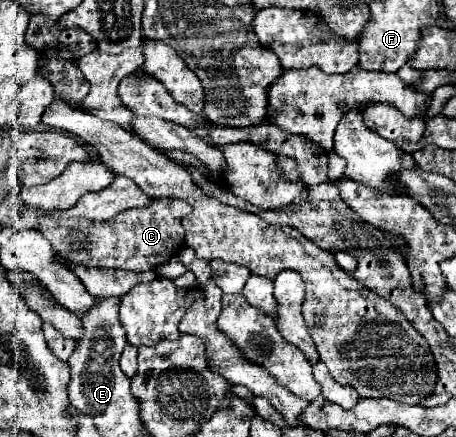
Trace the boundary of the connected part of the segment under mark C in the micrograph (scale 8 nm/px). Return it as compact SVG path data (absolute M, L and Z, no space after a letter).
M157 198L145 208L132 208L120 212L109 222L87 222L81 218L69 220L39 220L41 234L51 242L53 250L69 258L75 264L95 266L95 268L111 268L111 270L133 270L147 272L169 260L179 252L185 240L185 228L181 226L181 218L191 212L187 202L175 198Z

